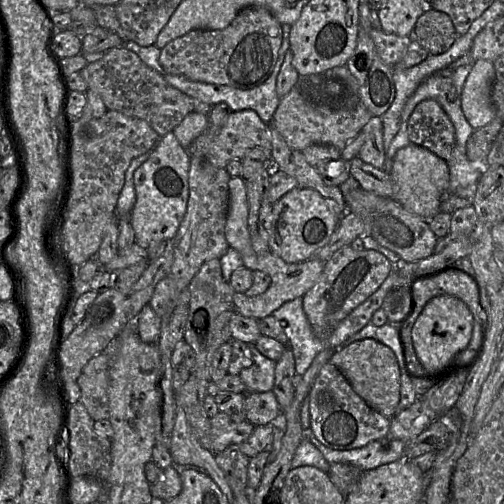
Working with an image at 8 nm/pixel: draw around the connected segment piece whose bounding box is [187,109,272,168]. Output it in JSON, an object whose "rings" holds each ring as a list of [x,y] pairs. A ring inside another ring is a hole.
{"rings":[[[250,109],[231,112],[226,122],[217,131],[201,134],[187,149],[189,155],[203,155],[216,168],[226,168],[231,160],[242,160],[253,148],[262,148],[272,161],[272,136],[270,128],[259,115]]]}

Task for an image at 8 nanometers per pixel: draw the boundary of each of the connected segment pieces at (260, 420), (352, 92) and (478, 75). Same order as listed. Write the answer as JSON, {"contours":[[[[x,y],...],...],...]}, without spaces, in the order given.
{"contours":[[[[273,391],[244,394],[246,419],[254,426],[277,423],[280,420],[281,408]]],[[[344,65],[331,68],[319,74],[300,76],[291,91],[281,98],[273,115],[272,125],[292,149],[302,151],[310,145],[328,144],[342,151],[347,143],[362,131],[372,117],[373,115],[366,109],[360,99],[357,80],[347,66]]],[[[476,60],[472,64],[461,95],[461,108],[469,124],[477,130],[495,117],[491,88],[495,79],[493,62]]]]}

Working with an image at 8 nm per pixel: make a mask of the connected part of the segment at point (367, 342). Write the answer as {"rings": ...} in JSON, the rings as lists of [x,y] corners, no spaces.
{"rings":[[[366,338],[336,349],[329,361],[349,381],[354,391],[374,410],[391,419],[400,400],[400,368],[394,352],[374,339]]]}

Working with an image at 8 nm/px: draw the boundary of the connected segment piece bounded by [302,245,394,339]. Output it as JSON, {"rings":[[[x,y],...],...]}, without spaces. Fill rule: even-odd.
{"rings":[[[351,245],[337,250],[325,262],[313,287],[302,297],[303,310],[313,334],[319,339],[329,338],[338,324],[382,285],[393,267],[383,254],[375,250],[356,251]]]}

